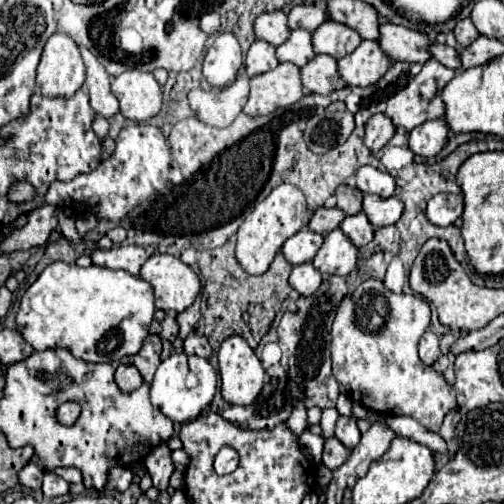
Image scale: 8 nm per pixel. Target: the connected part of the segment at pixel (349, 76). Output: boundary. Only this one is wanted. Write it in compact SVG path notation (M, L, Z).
M362 40L362 44L348 56L338 60L340 76L348 86L376 84L390 68L390 58L378 42Z

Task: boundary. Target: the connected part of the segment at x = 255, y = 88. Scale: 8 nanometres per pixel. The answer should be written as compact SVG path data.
M278 64L278 68L250 80L250 98L244 106L244 114L264 116L276 108L292 106L302 98L300 68L296 64Z

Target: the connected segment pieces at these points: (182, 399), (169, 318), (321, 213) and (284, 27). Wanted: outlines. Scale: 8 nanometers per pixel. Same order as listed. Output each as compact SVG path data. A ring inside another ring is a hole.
M180 352L172 354L158 366L150 388L150 398L154 408L158 408L164 416L184 424L188 420L194 420L214 400L216 390L218 390L218 378L212 364L204 358L186 356L184 352Z
M169 311L162 322L162 332L160 336L163 339L174 341L174 338L178 336L178 323L176 320L177 313L174 311Z
M322 206L322 208L318 208L312 214L308 228L314 230L314 232L318 232L318 234L324 234L326 236L328 232L336 230L342 224L344 218L346 218L346 214L340 212L340 208L324 208Z
M276 10L270 14L260 14L254 22L254 32L256 38L280 46L284 44L284 40L288 40L292 30L288 28L288 16L284 14L284 10Z

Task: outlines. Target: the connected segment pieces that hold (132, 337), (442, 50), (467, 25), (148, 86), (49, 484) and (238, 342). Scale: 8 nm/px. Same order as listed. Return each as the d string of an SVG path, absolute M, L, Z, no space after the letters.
M52 262L26 290L16 322L20 324L20 334L34 350L68 348L86 362L114 362L140 350L154 312L154 292L146 280L94 264L80 268Z
M434 44L434 46L430 48L430 52L432 52L432 56L438 58L438 62L442 62L444 66L448 66L448 68L452 68L452 70L458 70L458 72L462 70L460 52L458 52L456 48L446 46L446 44Z
M470 18L460 20L460 22L456 24L456 28L454 28L454 34L456 34L456 40L458 40L458 44L460 44L462 48L466 48L468 44L472 44L472 42L480 36Z
M130 70L112 80L112 94L120 102L120 112L132 122L146 122L160 112L162 90L148 72Z
M52 472L44 474L44 484L42 484L42 492L44 492L44 496L52 498L52 496L66 494L66 492L68 492L68 486L70 486L70 484L68 484L66 480L62 480L60 476L56 476L56 474L52 474Z
M230 336L220 344L220 392L228 404L246 406L264 386L264 368L242 336Z

